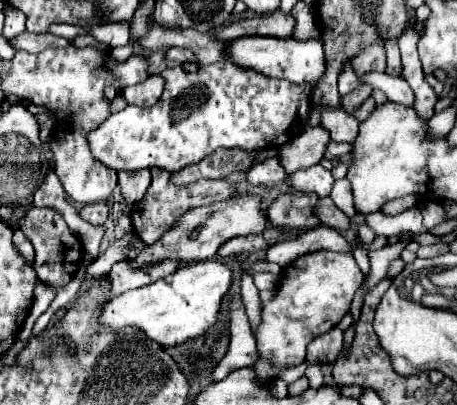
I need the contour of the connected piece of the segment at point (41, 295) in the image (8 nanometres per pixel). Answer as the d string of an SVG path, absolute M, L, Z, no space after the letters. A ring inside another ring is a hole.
M37 282L37 286L35 286L35 304L33 304L33 308L31 308L31 312L29 312L29 316L27 316L27 320L25 320L23 328L21 328L21 332L19 332L21 342L29 344L29 340L31 340L31 330L33 330L37 318L49 308L49 304L51 304L51 300L55 298L55 294L57 294L57 292L55 292L53 288L49 288L49 286L45 286L45 284Z

